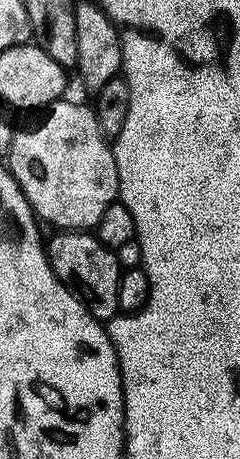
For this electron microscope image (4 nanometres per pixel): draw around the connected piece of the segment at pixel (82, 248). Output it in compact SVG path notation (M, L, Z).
M59 232L56 238L46 243L49 264L53 272L70 290L77 291L89 312L98 322L110 324L120 317L121 280L125 273L116 251L101 244L98 236L91 232Z

